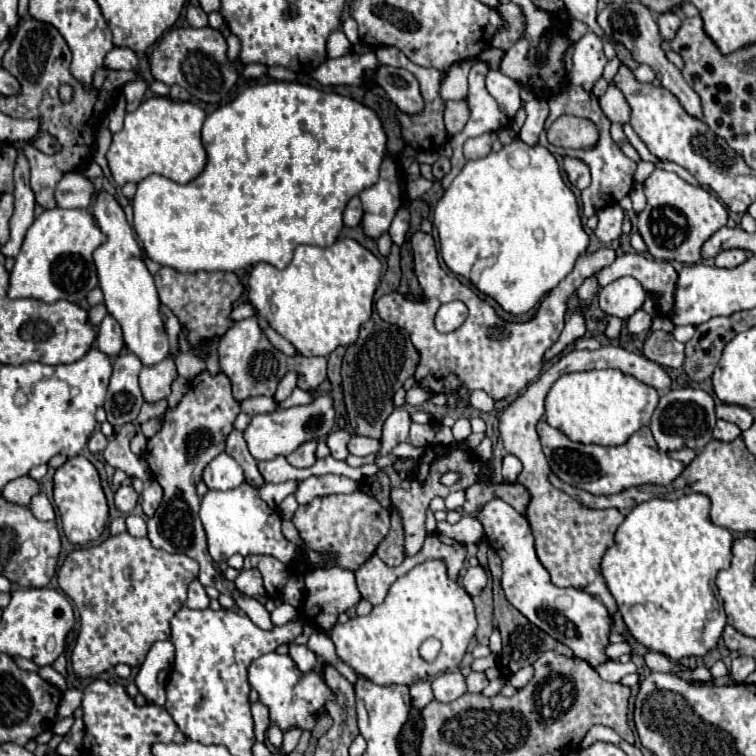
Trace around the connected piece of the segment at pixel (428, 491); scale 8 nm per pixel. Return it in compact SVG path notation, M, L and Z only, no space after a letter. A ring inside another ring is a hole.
M427 446L425 452L419 458L419 466L417 472L413 474L413 478L409 480L409 488L391 488L391 502L395 504L395 508L399 510L401 518L403 518L403 530L405 530L405 552L407 556L413 556L421 550L423 542L425 542L425 514L429 508L429 502L435 496L445 498L449 492L455 490L467 490L471 484L489 484L491 476L487 476L487 470L483 466L483 462L479 462L479 458L475 456L473 450L465 448L465 446ZM447 470L459 470L463 474L461 482L455 486L441 486L439 478L441 474L445 474Z

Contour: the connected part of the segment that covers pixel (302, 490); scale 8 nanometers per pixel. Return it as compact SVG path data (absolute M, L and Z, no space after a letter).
M309 476L303 480L295 492L295 498L299 504L309 504L317 496L329 496L329 494L339 494L339 492L355 492L357 482L349 480L345 476Z

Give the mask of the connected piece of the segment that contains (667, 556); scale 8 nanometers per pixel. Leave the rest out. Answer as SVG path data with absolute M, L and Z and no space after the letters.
M687 494L677 500L653 498L637 504L619 526L615 544L601 562L605 584L617 600L629 634L645 648L661 652L675 662L691 656L705 656L715 650L727 624L723 600L715 588L715 576L719 570L729 568L733 536L729 530L709 520L709 506L711 502L703 494Z

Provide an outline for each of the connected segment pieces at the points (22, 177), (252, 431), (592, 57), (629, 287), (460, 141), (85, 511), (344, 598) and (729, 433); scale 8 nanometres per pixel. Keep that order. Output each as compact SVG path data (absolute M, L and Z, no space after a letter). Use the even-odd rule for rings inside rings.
M23 156L17 160L15 166L13 198L15 198L15 214L11 216L11 238L7 240L7 244L1 246L1 254L5 258L15 258L19 254L23 238L35 220L35 198L29 186L29 166Z
M315 396L307 406L295 406L287 410L277 410L273 414L257 414L251 424L245 428L243 436L249 446L249 452L255 460L271 460L275 456L287 456L307 440L325 438L335 424L335 408L329 396Z
M587 32L579 42L575 42L571 82L579 84L583 90L591 90L601 78L607 58L603 54L603 42L595 32Z
M623 276L609 286L599 290L599 306L607 316L617 316L627 320L633 312L637 312L645 302L643 286L631 278Z
M475 62L475 66L469 72L467 102L469 102L471 116L463 132L459 132L457 136L451 136L449 140L453 148L453 156L451 156L451 172L443 178L443 188L447 188L465 166L465 158L463 158L465 140L487 134L487 132L497 132L499 128L505 128L509 124L509 118L501 112L499 104L495 104L495 98L485 88L485 74L487 74L487 64L483 62Z
M75 456L69 458L63 466L57 468L53 476L53 486L55 486L55 506L61 512L61 522L63 522L63 532L71 544L87 544L95 540L107 522L109 516L109 506L99 482L99 474L95 466L83 458Z
M331 566L331 568L309 570L305 574L305 600L301 604L301 612L311 614L309 618L325 632L329 632L329 628L333 628L333 624L341 612L345 612L349 606L355 606L359 600L361 600L361 594L357 590L353 570L347 570L341 566ZM309 610L313 610L313 612L309 612Z
M717 420L717 426L713 430L713 438L715 440L721 440L721 442L731 442L735 438L741 436L741 430L731 424L731 422L725 422L725 420Z

